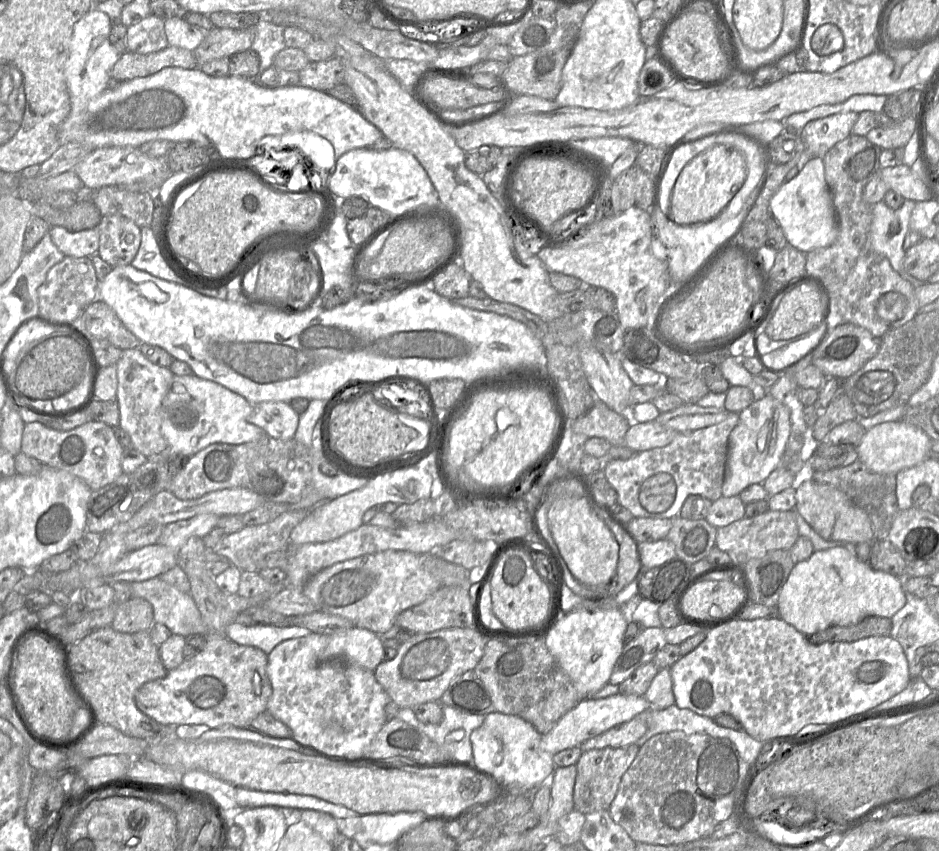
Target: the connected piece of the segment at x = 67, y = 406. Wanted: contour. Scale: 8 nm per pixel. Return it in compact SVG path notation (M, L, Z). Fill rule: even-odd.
M29 320L22 324L2 354L1 372L5 385L13 392L18 404L29 404L41 410L67 412L78 410L95 398L97 367L91 354L73 338L56 334L49 336L50 329Z

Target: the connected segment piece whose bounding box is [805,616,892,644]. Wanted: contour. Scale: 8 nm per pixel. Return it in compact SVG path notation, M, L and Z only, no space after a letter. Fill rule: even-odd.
M868 616L851 626L830 626L805 636L812 644L854 642L871 636L890 636L891 630L891 619L880 616Z

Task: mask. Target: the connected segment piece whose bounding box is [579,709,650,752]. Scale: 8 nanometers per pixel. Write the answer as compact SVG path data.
M650 709L641 712L631 720L614 726L609 730L590 738L579 745L581 751L621 748L636 743L647 731Z

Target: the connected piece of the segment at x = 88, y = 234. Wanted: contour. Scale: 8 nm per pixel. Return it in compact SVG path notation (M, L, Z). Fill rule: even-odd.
M51 226L48 231L54 244L66 257L92 257L99 248L98 228L72 231L63 226Z

